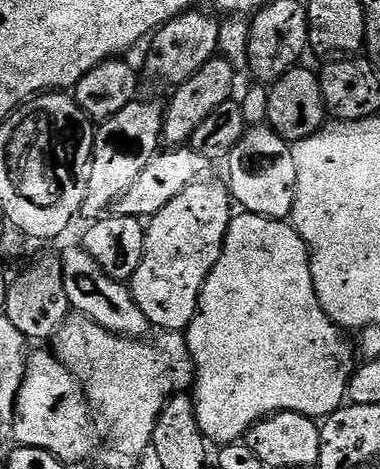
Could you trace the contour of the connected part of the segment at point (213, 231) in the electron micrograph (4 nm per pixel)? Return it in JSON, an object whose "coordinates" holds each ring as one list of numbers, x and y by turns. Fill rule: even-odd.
{"coordinates":[[202,178,187,186,148,221,145,257,135,270,131,291,154,329,185,332,197,313,203,286,223,250,229,229,231,193,224,183]]}

